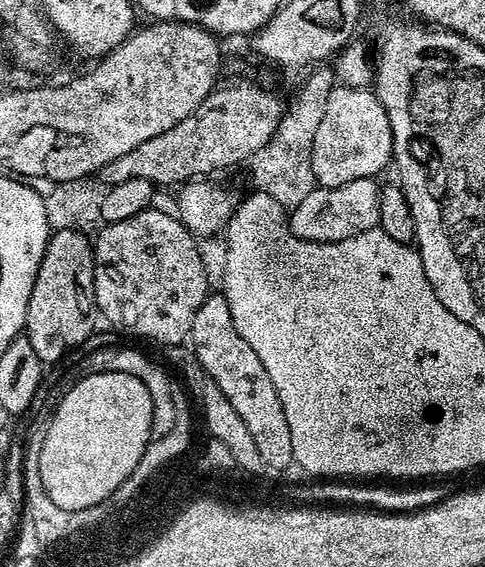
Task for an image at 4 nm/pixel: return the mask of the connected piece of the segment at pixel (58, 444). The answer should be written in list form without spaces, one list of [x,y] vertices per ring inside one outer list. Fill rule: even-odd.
[[[103,372],[86,374],[76,381],[66,394],[60,395],[54,423],[51,432],[47,432],[39,461],[47,496],[67,510],[91,509],[108,503],[136,471],[153,432],[153,401],[145,385],[135,376],[123,372]]]

